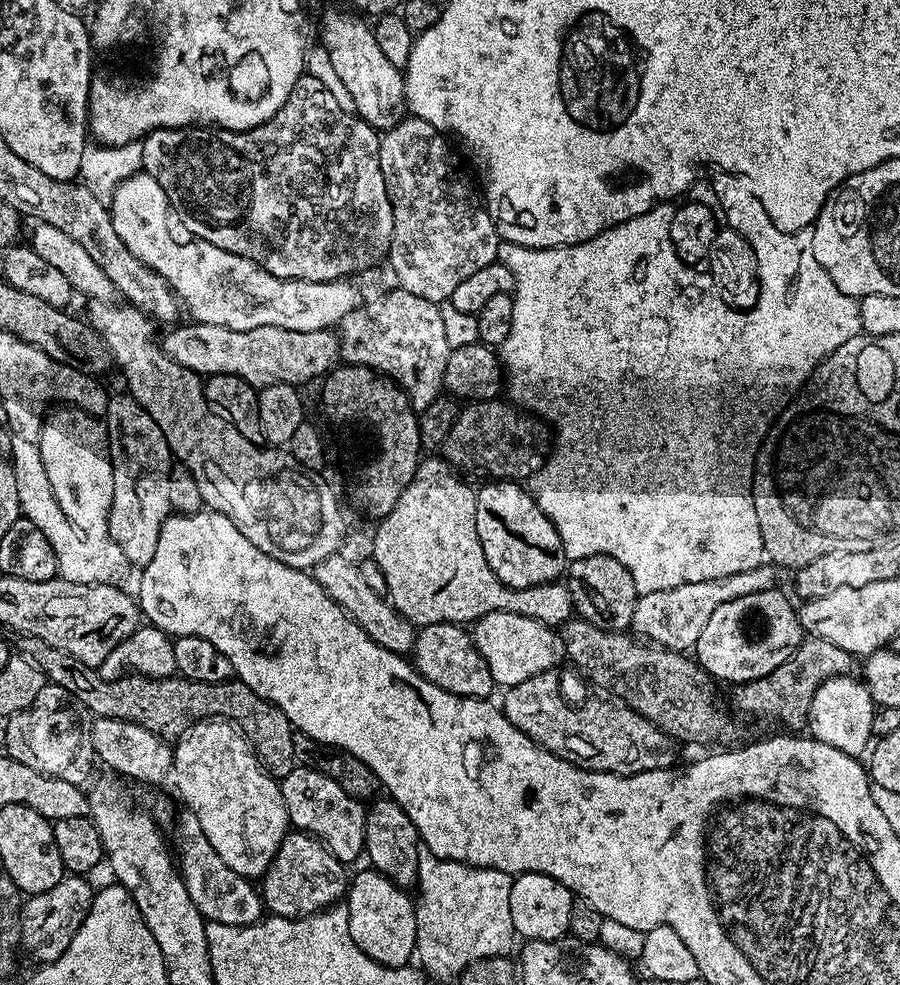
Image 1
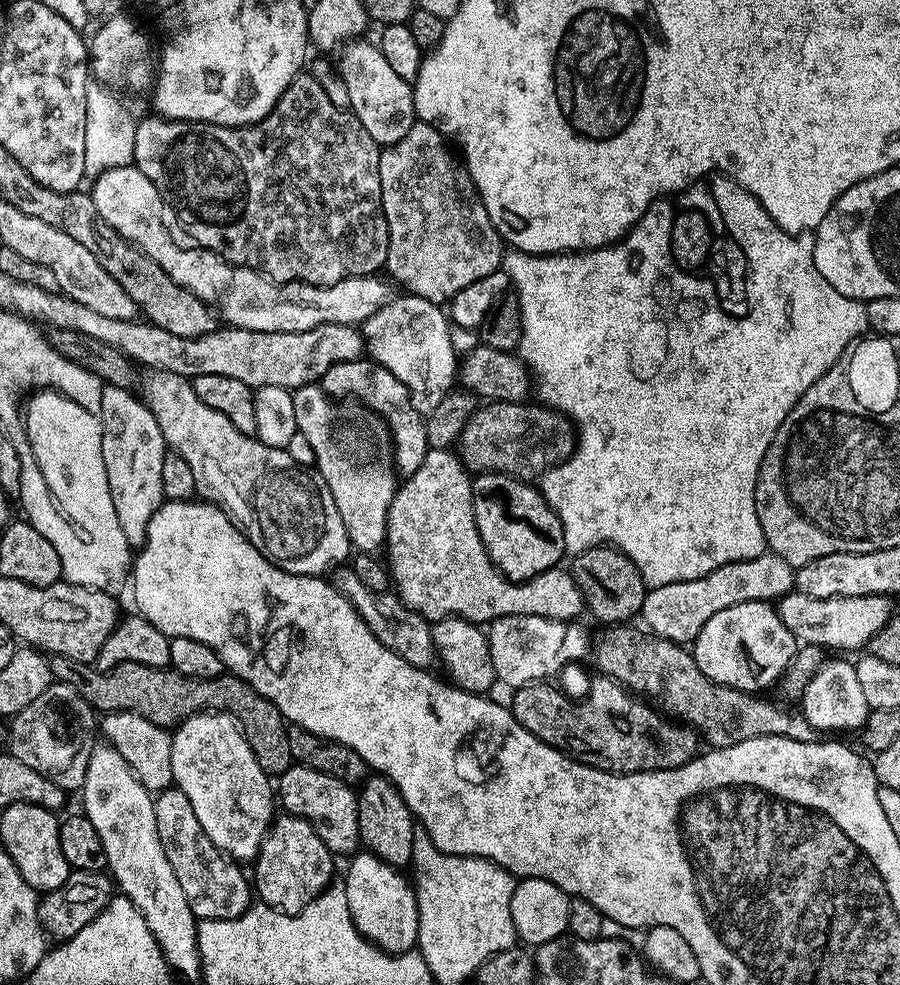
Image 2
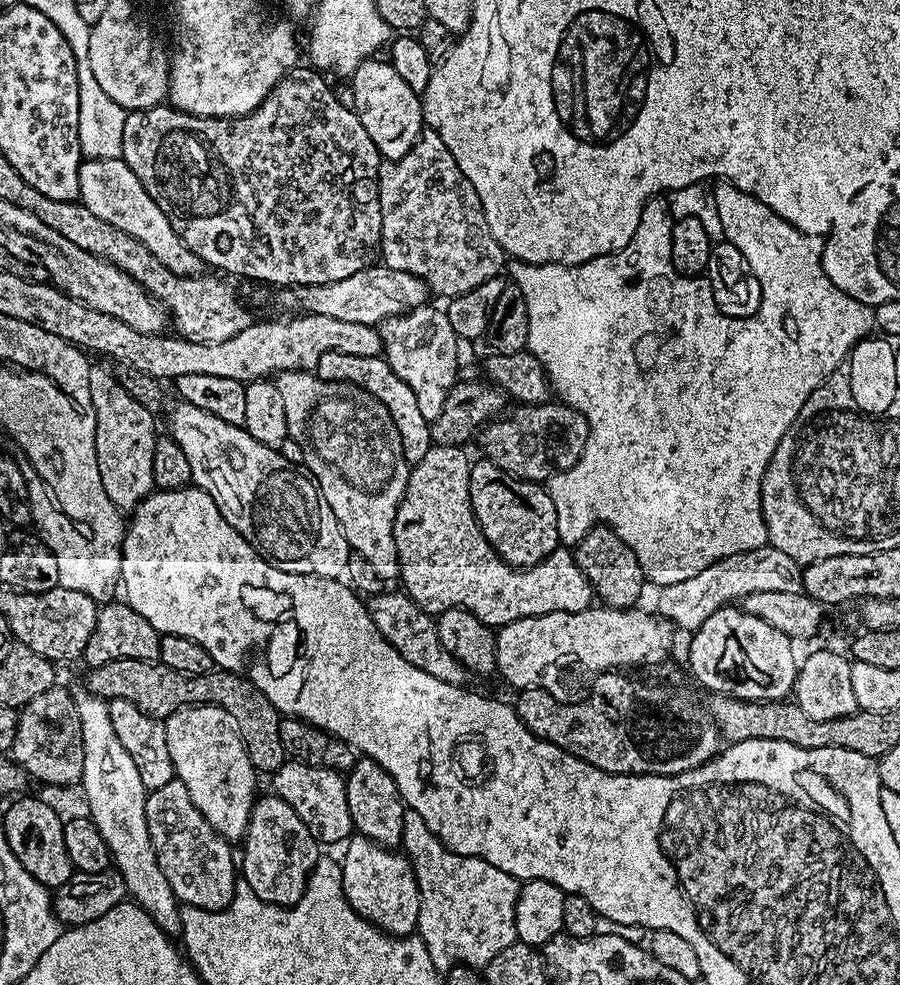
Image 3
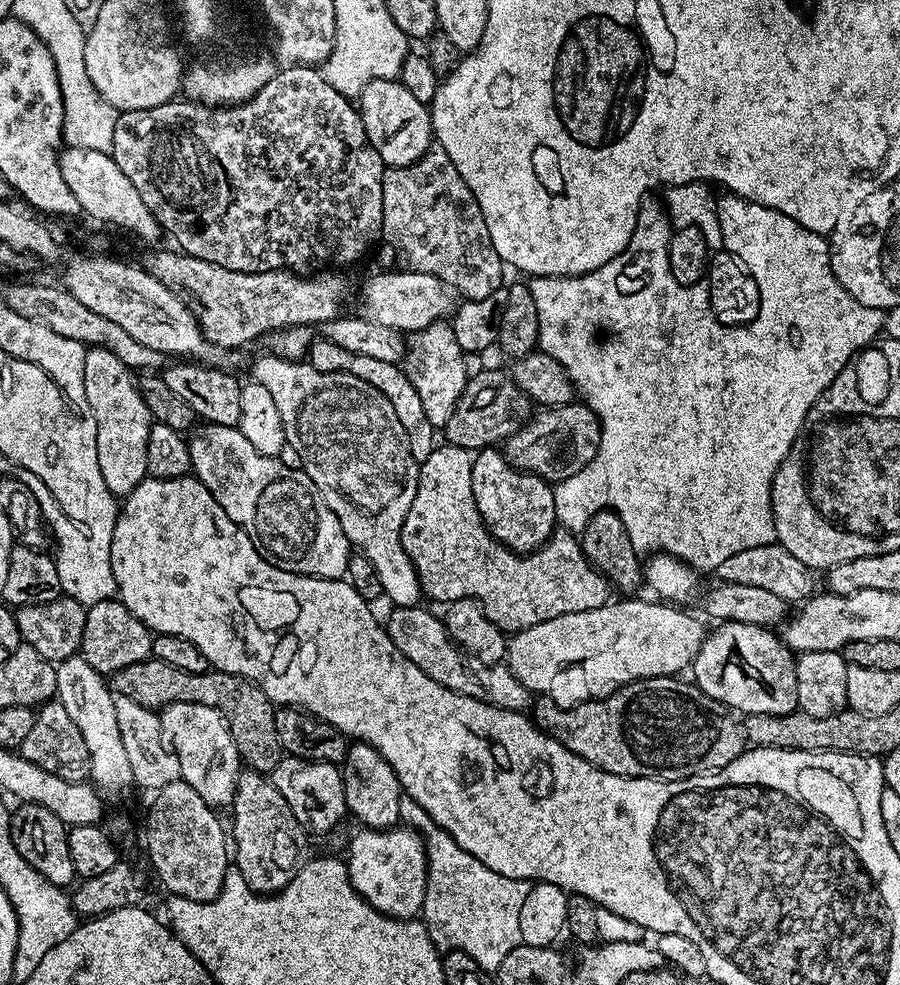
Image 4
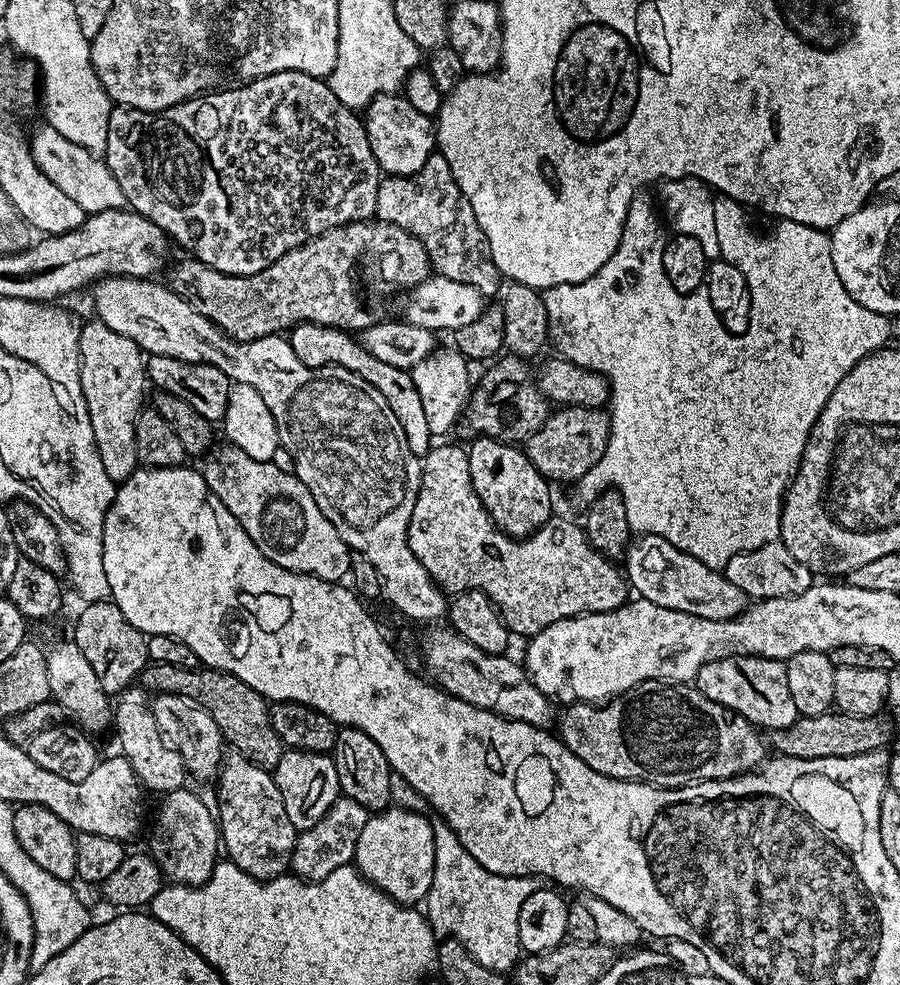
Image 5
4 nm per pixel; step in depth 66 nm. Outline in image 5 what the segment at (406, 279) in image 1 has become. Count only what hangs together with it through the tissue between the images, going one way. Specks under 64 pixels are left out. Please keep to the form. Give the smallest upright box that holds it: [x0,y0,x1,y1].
[376,154,502,298]

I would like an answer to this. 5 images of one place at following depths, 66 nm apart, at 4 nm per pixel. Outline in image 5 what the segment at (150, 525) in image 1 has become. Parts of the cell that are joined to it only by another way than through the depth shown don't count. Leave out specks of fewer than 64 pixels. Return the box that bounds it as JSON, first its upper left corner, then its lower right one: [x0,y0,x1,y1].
[80,318,146,482]

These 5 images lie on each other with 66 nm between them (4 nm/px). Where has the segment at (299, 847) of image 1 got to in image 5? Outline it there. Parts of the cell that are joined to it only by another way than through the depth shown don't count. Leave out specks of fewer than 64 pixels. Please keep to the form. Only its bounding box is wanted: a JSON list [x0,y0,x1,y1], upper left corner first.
[215,754,298,880]

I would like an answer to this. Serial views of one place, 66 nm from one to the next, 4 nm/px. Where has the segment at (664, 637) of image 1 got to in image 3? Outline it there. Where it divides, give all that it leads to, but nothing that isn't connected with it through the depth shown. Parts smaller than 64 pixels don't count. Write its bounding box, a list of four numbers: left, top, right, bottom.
[656,546,803,634]

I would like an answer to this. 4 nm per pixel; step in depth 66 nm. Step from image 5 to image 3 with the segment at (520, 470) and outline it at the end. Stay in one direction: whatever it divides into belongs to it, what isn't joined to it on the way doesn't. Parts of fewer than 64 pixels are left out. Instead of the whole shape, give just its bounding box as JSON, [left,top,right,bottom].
[470,458,561,568]

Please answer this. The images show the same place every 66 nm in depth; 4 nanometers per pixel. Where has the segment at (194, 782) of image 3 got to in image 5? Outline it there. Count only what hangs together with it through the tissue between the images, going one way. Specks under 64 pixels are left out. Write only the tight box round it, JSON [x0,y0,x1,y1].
[150,692,226,781]

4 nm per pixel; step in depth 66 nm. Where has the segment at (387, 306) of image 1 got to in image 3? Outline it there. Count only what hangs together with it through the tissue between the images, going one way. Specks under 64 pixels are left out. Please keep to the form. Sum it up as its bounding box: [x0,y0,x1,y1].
[379,306,458,421]

